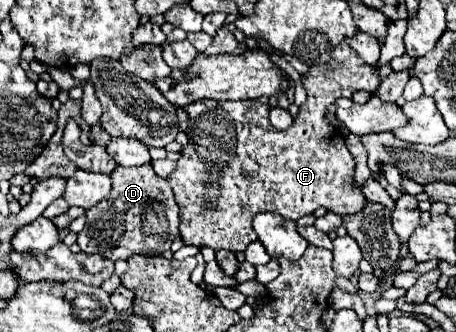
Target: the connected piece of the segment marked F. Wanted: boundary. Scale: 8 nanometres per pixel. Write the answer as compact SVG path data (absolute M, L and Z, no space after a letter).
M340 42L336 44L336 48L332 50L332 56L326 64L320 64L320 66L312 66L308 73L301 77L302 84L307 93L307 100L302 106L300 106L300 112L298 116L294 118L294 124L290 130L276 130L270 120L268 120L268 112L270 112L270 104L268 104L268 98L260 98L260 100L238 100L238 102L216 102L216 100L198 100L196 104L188 104L184 106L188 118L190 118L190 124L188 124L188 146L182 150L182 156L178 160L178 166L176 170L168 176L168 182L174 190L174 196L176 196L176 202L180 206L180 238L184 244L190 244L190 246L198 246L198 248L212 248L212 250L234 250L234 252L244 252L246 246L250 242L256 242L258 236L256 232L252 230L252 218L260 212L276 212L288 220L298 220L300 216L306 216L306 214L312 214L316 208L324 206L328 208L330 212L334 214L340 214L340 216L346 216L346 214L354 214L354 212L360 212L366 198L364 194L352 186L352 176L354 176L354 158L352 154L348 152L346 148L346 142L344 142L344 136L334 136L334 128L326 124L324 120L324 114L326 114L326 108L330 104L336 102L336 98L340 96L352 96L354 92L358 90L366 90L366 92L372 92L378 84L380 84L380 78L378 78L378 72L374 70L374 66L370 64L364 64L364 60L358 58L358 54L348 46L348 42Z

